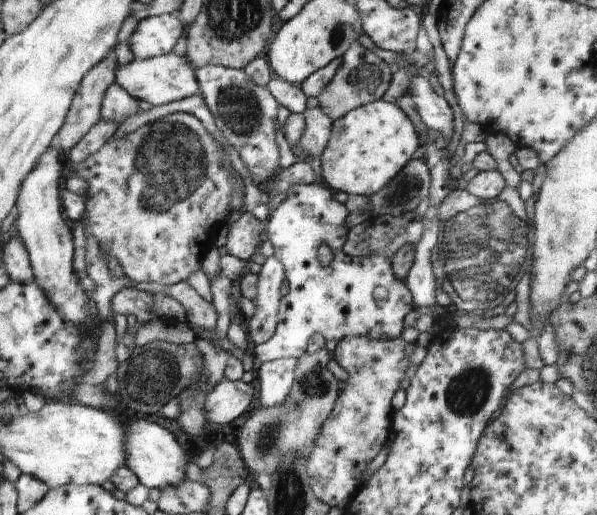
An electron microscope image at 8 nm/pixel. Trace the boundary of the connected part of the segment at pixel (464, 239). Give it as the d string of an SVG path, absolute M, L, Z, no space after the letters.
M487 133L484 143L487 155L494 156L499 163L499 169L505 180L503 191L495 199L483 201L467 190L454 188L437 207L441 242L432 252L432 270L439 289L443 289L451 298L452 310L465 314L482 313L486 309L495 308L500 300L515 290L525 273L531 273L533 263L534 223L530 216L530 205L525 204L519 195L518 189L522 179L509 162L509 156L515 152L517 146L503 133Z

